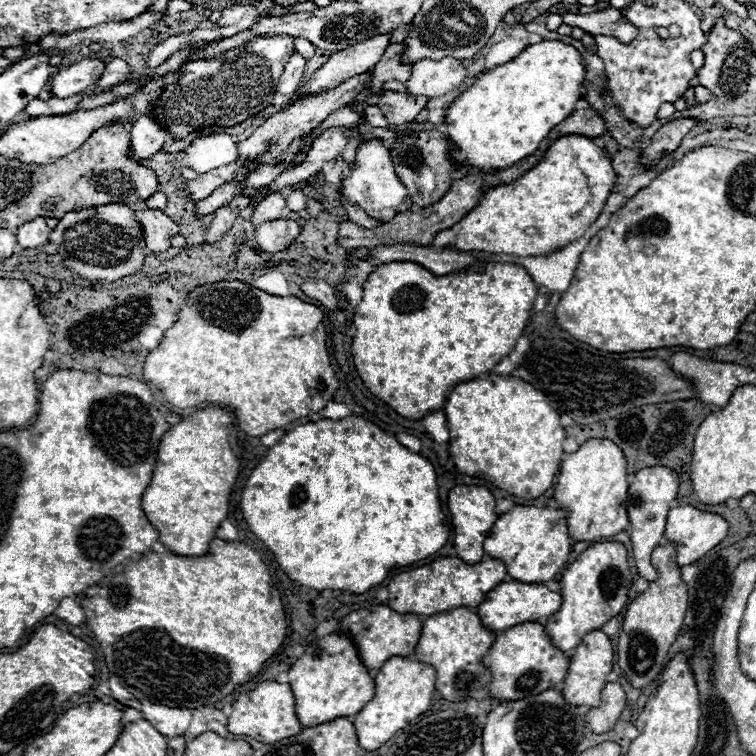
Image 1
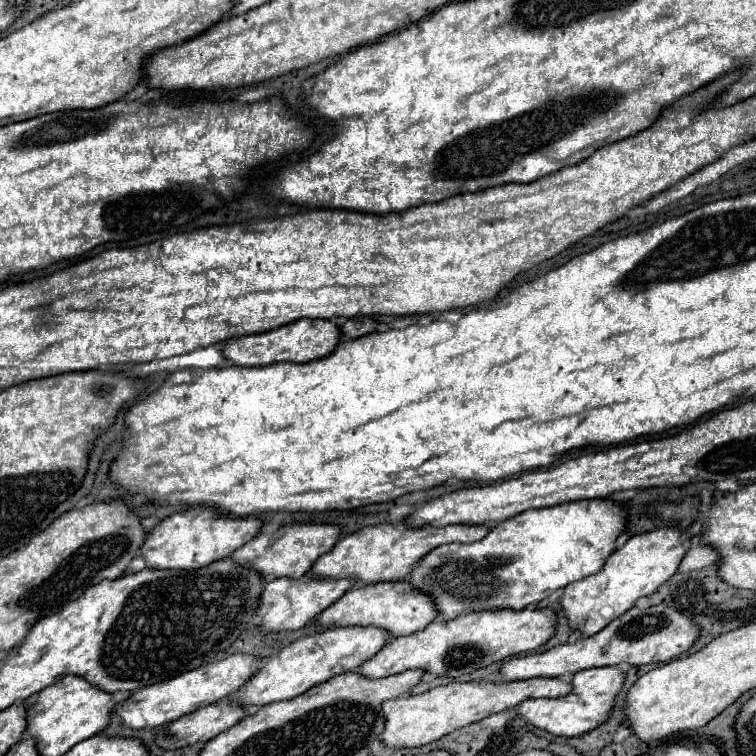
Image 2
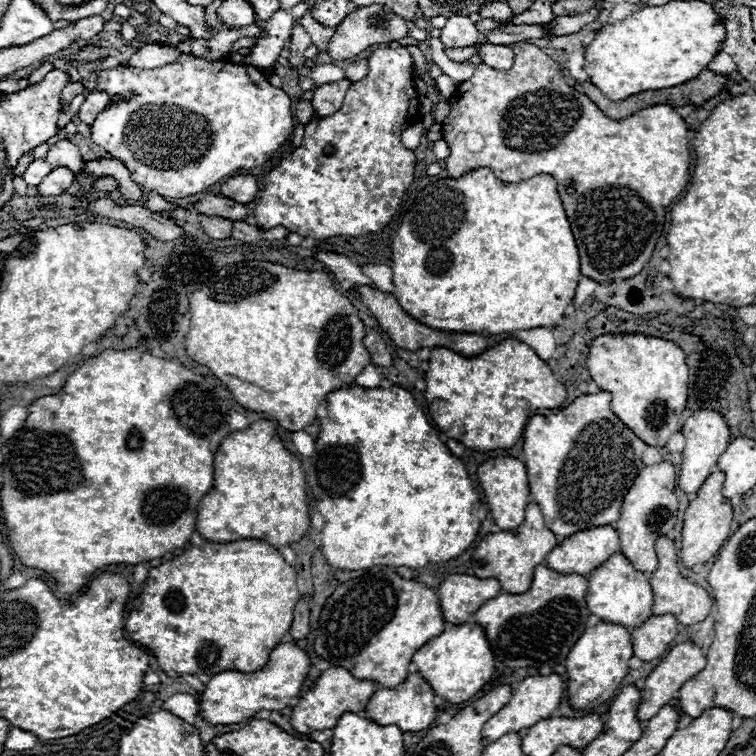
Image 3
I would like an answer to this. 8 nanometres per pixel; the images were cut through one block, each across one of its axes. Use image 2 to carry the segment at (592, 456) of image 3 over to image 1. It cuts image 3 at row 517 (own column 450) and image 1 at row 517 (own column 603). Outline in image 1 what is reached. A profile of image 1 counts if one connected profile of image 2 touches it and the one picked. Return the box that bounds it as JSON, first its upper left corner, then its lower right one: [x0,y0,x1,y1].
[484,506,570,584]

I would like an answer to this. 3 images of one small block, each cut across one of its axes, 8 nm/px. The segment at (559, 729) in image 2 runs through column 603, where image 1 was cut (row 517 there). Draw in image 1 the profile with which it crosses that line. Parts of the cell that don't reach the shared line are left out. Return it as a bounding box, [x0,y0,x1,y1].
[666,504,728,566]

